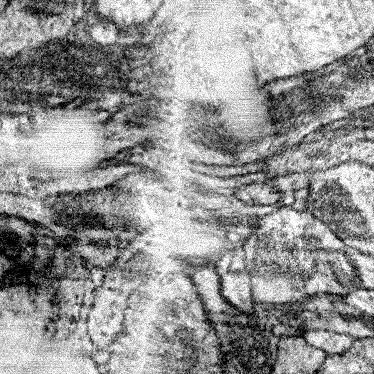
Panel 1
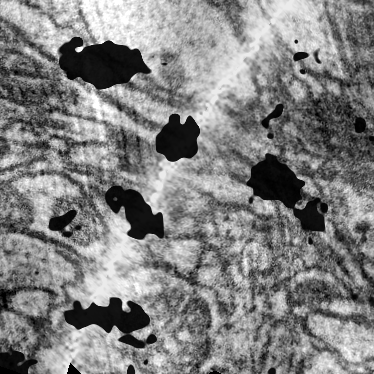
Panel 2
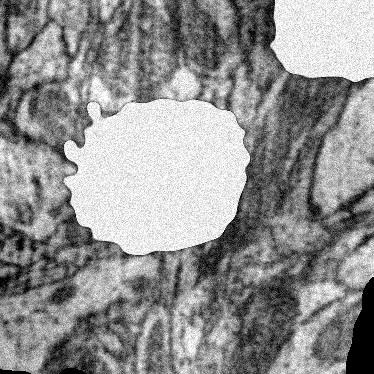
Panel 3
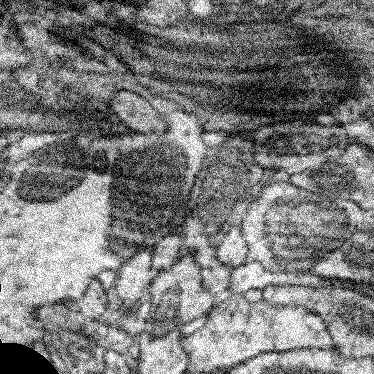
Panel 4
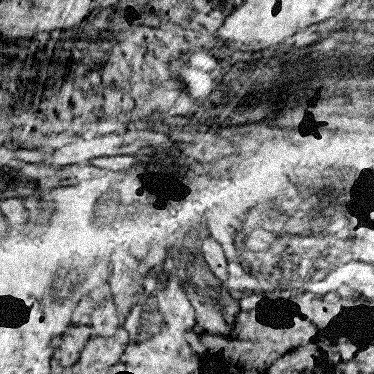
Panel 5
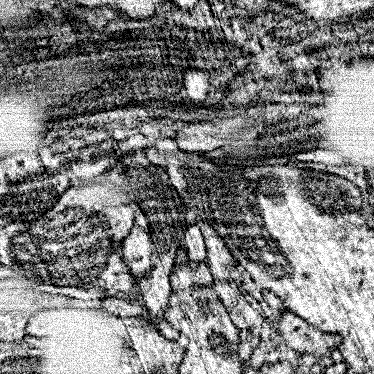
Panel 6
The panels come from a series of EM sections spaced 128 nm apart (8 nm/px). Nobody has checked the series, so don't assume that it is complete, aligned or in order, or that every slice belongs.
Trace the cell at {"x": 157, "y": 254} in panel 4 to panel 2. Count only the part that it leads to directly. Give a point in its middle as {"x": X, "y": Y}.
{"x": 182, "y": 254}

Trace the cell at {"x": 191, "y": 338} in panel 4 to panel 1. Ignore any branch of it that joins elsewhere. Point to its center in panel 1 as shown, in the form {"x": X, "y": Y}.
{"x": 297, "y": 363}

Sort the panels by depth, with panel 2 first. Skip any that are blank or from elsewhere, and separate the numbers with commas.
2, 1, 3, 5, 6, 4

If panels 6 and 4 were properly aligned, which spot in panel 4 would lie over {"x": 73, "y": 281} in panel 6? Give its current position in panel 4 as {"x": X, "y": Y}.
{"x": 292, "y": 273}

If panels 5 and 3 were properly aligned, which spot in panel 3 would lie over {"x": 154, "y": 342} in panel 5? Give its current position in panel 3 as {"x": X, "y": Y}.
{"x": 24, "y": 196}

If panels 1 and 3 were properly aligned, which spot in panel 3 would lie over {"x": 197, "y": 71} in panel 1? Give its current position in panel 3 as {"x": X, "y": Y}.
{"x": 315, "y": 192}

